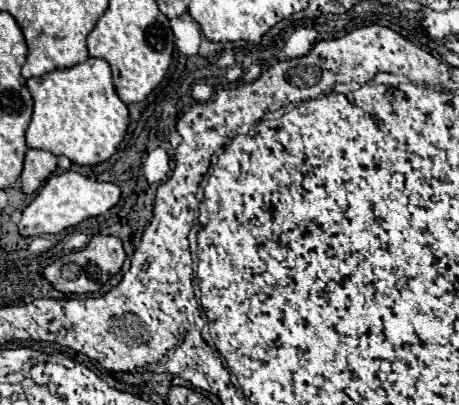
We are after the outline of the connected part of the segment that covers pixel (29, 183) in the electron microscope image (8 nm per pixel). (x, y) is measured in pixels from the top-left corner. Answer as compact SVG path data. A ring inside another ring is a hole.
M28 149L26 159L24 159L24 169L20 175L22 191L24 193L38 191L44 185L44 181L56 171L56 161L58 161L58 157L48 151Z

